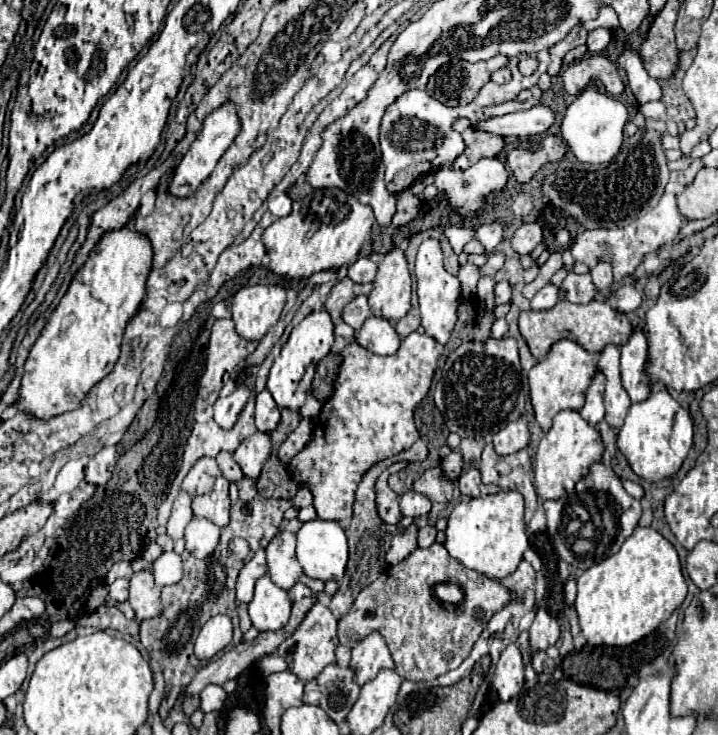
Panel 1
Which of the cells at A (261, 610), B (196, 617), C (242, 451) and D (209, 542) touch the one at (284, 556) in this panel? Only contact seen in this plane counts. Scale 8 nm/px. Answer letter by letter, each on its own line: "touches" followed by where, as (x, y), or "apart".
A: touches (276, 584)
B: touches (271, 538)
C: apart
D: apart

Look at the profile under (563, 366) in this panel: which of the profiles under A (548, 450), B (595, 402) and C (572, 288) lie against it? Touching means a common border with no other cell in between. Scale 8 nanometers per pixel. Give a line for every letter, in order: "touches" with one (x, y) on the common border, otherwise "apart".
A: touches (556, 414)
B: touches (588, 389)
C: apart

